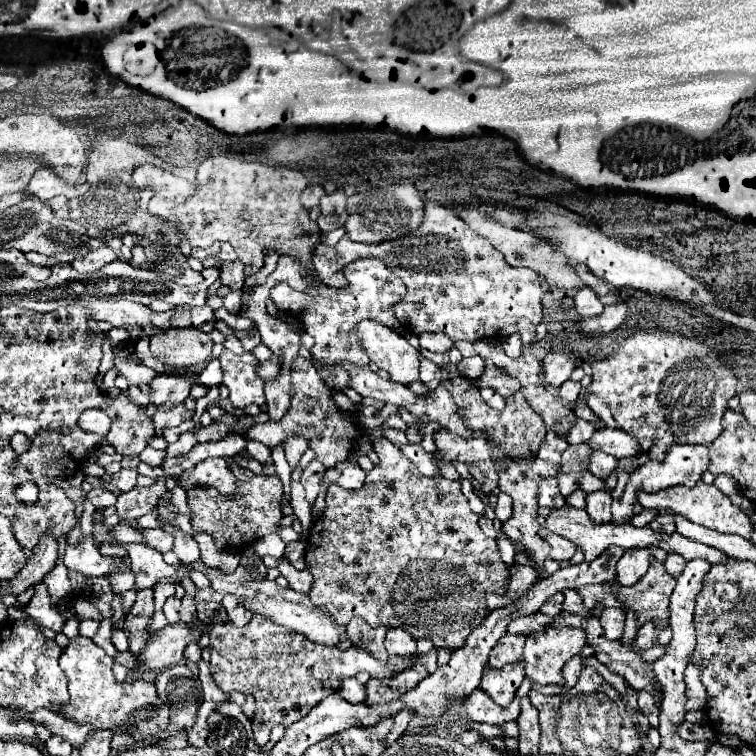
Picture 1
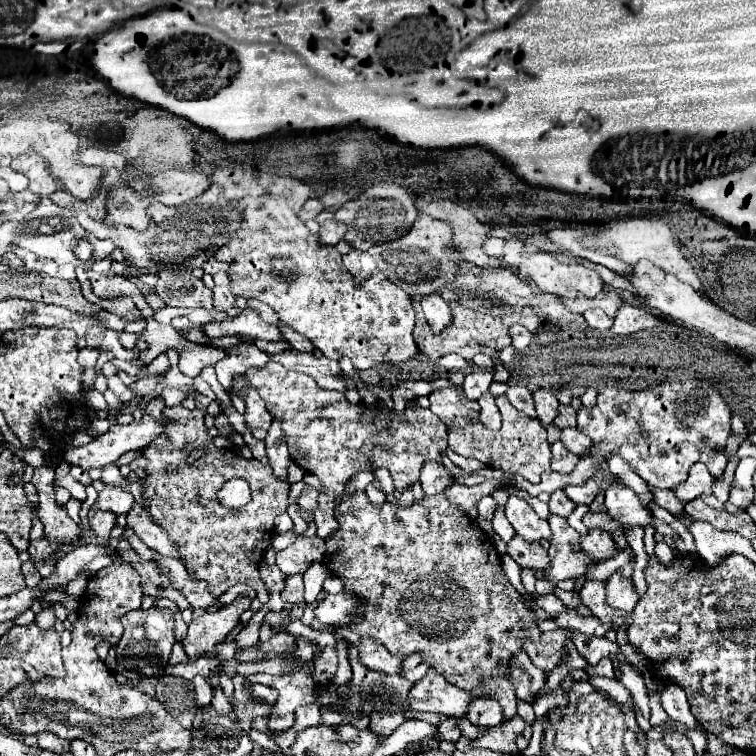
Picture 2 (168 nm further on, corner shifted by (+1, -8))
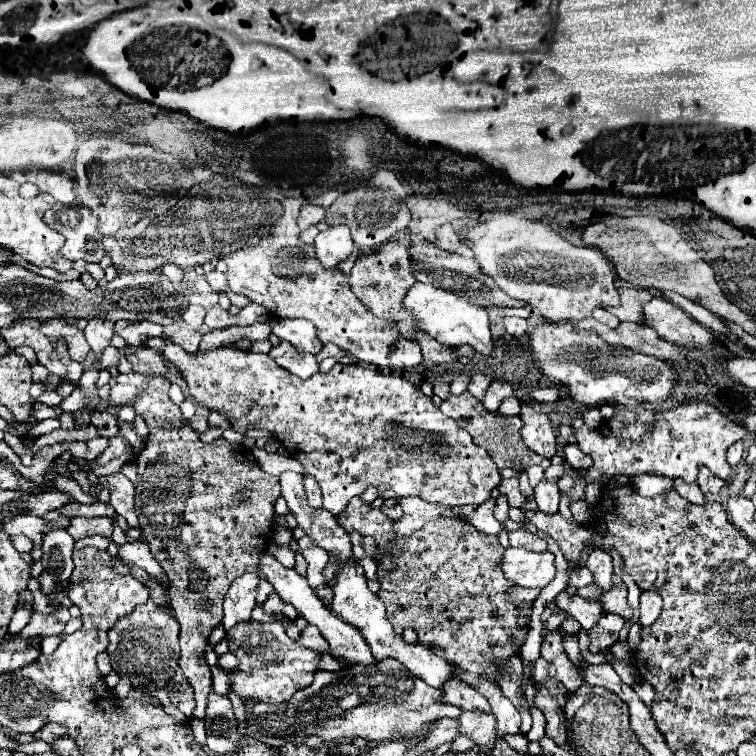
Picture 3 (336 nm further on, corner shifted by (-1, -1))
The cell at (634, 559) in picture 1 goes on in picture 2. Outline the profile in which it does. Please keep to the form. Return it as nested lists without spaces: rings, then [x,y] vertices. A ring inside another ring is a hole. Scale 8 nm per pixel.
[[[613,574],[607,580],[607,604],[615,610],[623,610],[623,612],[631,612],[639,600],[639,594],[633,588],[631,578],[625,578],[621,574]]]

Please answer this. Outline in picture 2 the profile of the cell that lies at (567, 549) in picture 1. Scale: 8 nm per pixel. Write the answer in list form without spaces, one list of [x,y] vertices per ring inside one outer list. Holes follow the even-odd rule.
[[[515,536],[507,544],[507,554],[523,568],[535,568],[537,566],[549,566],[549,556],[547,550],[539,546],[539,542],[527,542],[525,538]]]

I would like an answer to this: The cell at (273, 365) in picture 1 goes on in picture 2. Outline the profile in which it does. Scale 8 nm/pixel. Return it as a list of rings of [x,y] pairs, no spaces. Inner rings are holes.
[[[267,362],[263,368],[249,368],[244,377],[251,388],[259,391],[272,417],[281,421],[291,459],[305,472],[315,474],[323,484],[319,508],[315,510],[317,536],[323,540],[339,530],[335,508],[355,474],[387,468],[395,488],[403,492],[419,482],[419,470],[425,462],[441,462],[447,450],[447,426],[431,410],[419,408],[411,400],[403,416],[395,412],[387,416],[377,404],[349,404],[343,392],[321,390],[307,374],[287,370],[277,362]]]

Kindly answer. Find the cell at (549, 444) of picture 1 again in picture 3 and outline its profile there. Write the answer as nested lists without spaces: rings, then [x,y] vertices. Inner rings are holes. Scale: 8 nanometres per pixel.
[[[567,443],[563,447],[563,453],[565,453],[565,461],[571,467],[575,467],[575,469],[587,469],[587,467],[591,467],[591,457],[585,455],[577,445],[569,445]]]

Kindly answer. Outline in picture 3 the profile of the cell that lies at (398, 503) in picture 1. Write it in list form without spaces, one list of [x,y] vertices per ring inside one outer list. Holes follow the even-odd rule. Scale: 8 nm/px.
[[[361,497],[351,499],[345,513],[337,521],[345,531],[359,531],[365,537],[377,539],[377,553],[373,557],[377,563],[377,579],[381,583],[377,595],[387,607],[389,623],[393,627],[415,629],[419,635],[419,643],[423,643],[423,647],[431,647],[435,655],[443,655],[445,659],[451,659],[455,667],[459,667],[461,671],[459,679],[487,697],[491,711],[497,717],[499,737],[503,733],[517,733],[521,715],[513,707],[513,703],[503,695],[497,679],[499,679],[499,665],[519,655],[529,629],[519,623],[521,619],[527,619],[523,611],[507,599],[509,589],[515,585],[507,583],[507,577],[503,575],[503,571],[499,571],[499,559],[503,559],[503,547],[499,539],[495,535],[485,535],[477,531],[463,517],[447,517],[447,515],[441,515],[435,521],[425,523],[411,537],[401,537],[393,529],[395,521],[389,519],[381,507],[373,507],[365,503]]]

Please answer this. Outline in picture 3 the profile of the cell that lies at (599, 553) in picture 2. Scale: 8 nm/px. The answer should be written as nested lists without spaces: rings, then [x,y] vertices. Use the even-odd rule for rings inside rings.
[[[593,549],[589,553],[587,567],[595,575],[595,583],[603,591],[609,591],[611,585],[613,585],[613,559],[611,559],[611,555],[607,551],[603,551],[603,549]]]

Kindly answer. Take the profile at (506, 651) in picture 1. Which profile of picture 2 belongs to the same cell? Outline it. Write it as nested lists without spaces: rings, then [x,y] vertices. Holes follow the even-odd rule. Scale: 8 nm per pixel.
[[[525,652],[513,658],[513,686],[519,700],[535,704],[537,694],[545,688],[545,680],[545,672],[539,670]]]

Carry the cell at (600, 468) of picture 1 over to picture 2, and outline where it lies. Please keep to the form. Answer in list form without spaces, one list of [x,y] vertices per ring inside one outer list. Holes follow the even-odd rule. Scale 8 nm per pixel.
[[[621,482],[615,484],[615,486],[611,486],[611,488],[605,492],[605,506],[607,506],[607,512],[609,512],[617,522],[621,522],[625,528],[629,528],[629,526],[633,526],[633,524],[639,524],[639,526],[653,524],[655,530],[657,530],[661,536],[671,536],[673,540],[677,538],[677,532],[675,532],[669,524],[653,518],[653,516],[649,514],[649,510],[645,510],[645,508],[639,504],[637,494],[635,494],[633,490],[629,490],[627,486],[623,486]]]

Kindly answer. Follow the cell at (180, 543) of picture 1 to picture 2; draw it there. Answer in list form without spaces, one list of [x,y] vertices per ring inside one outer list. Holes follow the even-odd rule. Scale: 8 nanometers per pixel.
[[[141,504],[135,508],[139,508],[139,514],[135,514],[135,518],[133,518],[129,512],[127,526],[135,530],[135,534],[147,544],[147,548],[151,548],[159,554],[169,554],[169,556],[177,558],[177,546],[173,546],[173,542],[169,542],[169,534],[165,534],[165,530],[161,530],[161,526],[157,526],[153,522],[149,512],[143,510]]]

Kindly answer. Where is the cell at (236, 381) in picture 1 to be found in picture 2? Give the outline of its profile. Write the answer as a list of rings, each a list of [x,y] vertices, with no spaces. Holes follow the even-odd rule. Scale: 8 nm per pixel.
[[[249,390],[249,394],[245,394],[243,400],[247,404],[247,412],[245,412],[247,426],[250,428],[262,428],[268,431],[273,418],[265,410],[265,402],[261,402],[261,396],[257,394],[257,390]]]

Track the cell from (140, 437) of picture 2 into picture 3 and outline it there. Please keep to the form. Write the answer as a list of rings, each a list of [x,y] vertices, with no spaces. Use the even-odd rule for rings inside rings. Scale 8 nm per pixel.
[[[97,435],[97,437],[89,439],[87,445],[89,445],[89,451],[87,451],[87,457],[85,457],[85,459],[87,459],[87,461],[95,461],[95,459],[109,447],[109,439]]]

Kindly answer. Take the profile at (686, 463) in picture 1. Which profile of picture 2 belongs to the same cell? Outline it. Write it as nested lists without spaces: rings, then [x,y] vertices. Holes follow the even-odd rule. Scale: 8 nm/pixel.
[[[697,462],[697,466],[693,466],[693,470],[689,470],[689,478],[687,482],[683,482],[681,486],[675,488],[675,494],[681,502],[691,502],[695,498],[699,498],[701,494],[713,494],[713,482],[715,478],[709,474],[707,466],[701,466],[701,462]]]

